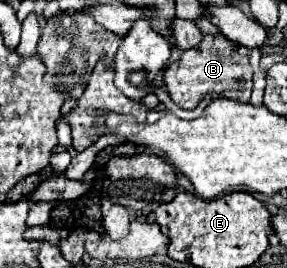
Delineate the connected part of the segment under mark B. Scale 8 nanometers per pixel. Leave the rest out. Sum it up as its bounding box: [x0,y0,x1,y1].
[165,34,253,110]

